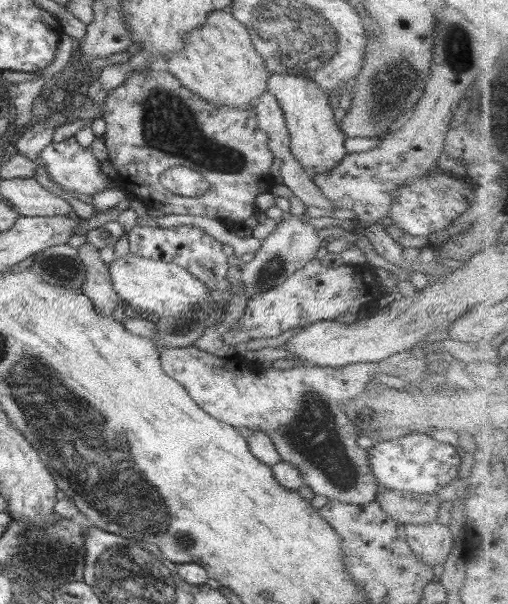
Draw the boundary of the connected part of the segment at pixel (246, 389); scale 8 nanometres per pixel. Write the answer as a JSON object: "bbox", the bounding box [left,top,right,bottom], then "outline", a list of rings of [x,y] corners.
{"bbox":[119,317,384,505],"outline":[[[121,317],[119,322],[129,332],[147,337],[149,341],[153,340],[155,349],[159,350],[164,372],[177,380],[193,398],[193,401],[205,410],[206,414],[234,428],[247,427],[253,432],[259,431],[271,438],[282,460],[294,465],[301,472],[303,483],[309,485],[316,495],[325,495],[329,500],[337,499],[340,502],[353,505],[375,502],[378,495],[378,481],[373,475],[371,466],[369,466],[368,450],[357,444],[359,433],[358,431],[355,433],[355,423],[351,423],[347,414],[343,413],[341,405],[345,405],[353,397],[365,393],[365,385],[384,370],[383,364],[361,362],[340,368],[322,368],[310,364],[301,364],[285,370],[273,367],[264,369],[257,367],[257,374],[255,374],[253,369],[241,365],[243,361],[237,363],[235,359],[220,358],[215,354],[199,350],[195,345],[191,345],[189,348],[163,345],[155,337],[157,327],[149,320]]]}

